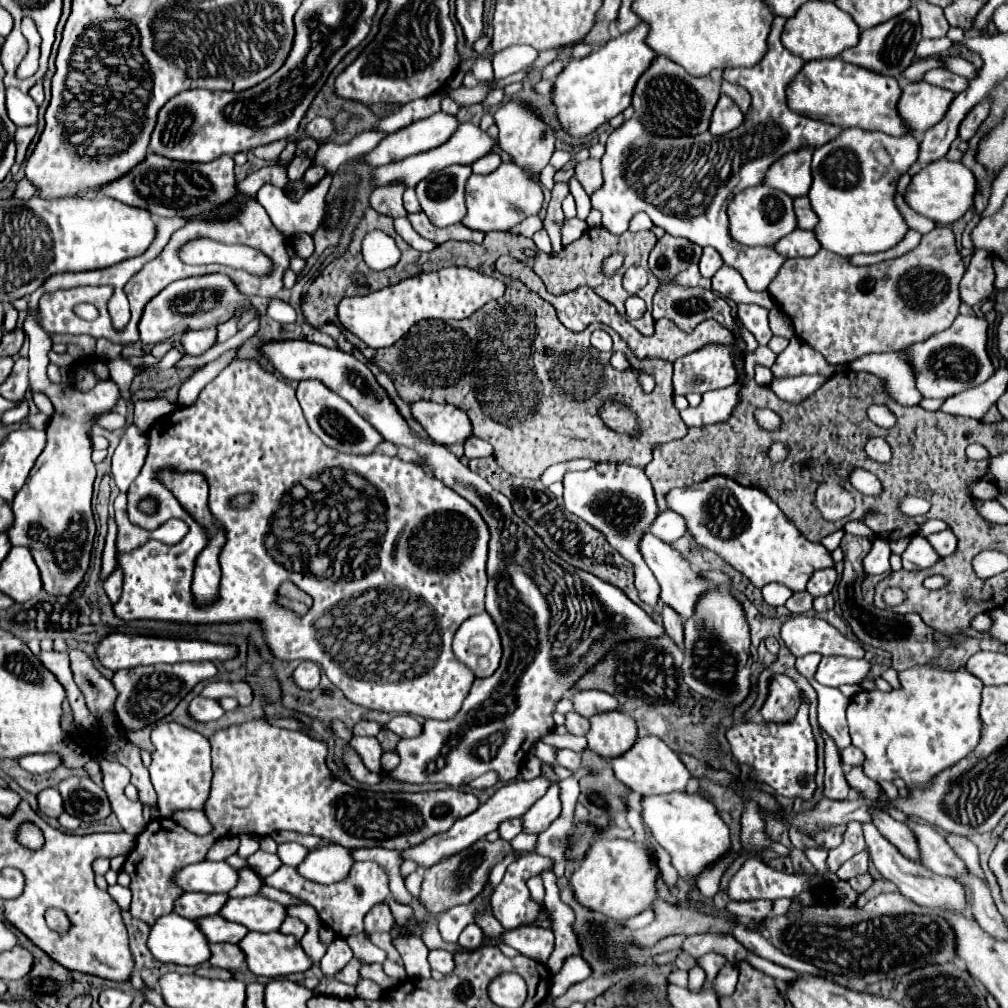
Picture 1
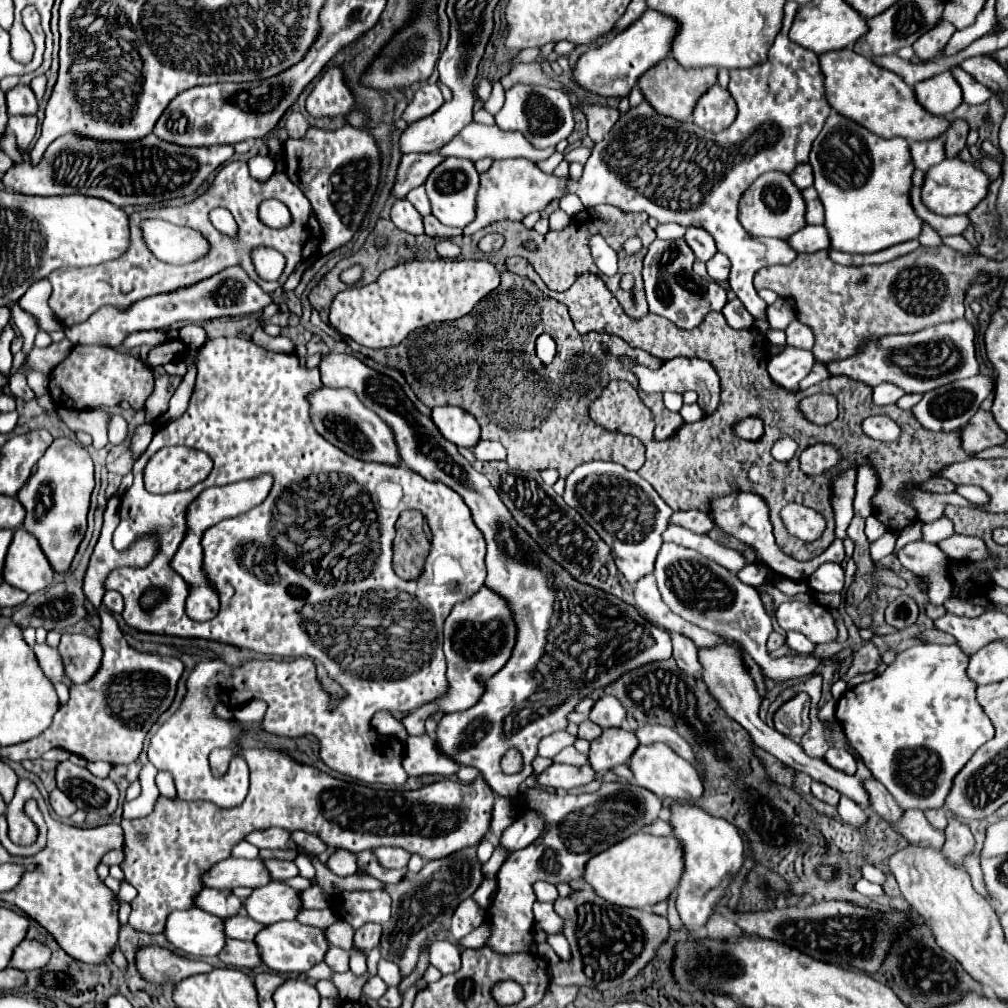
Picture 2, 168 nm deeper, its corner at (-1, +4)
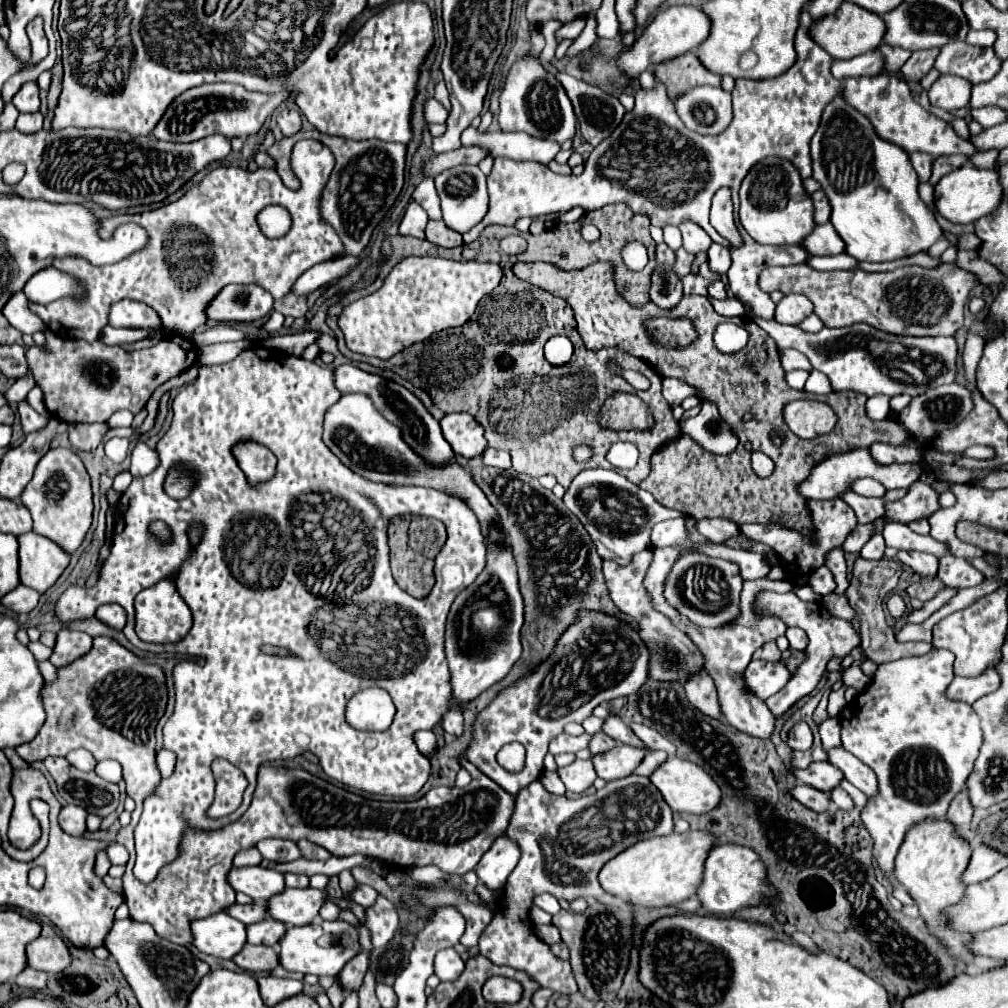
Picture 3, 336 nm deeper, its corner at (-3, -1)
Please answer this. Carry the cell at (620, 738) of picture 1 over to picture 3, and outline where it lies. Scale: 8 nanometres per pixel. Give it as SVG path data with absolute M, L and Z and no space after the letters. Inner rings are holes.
M621 744L621 746L615 746L613 750L609 750L605 754L593 756L593 764L595 764L597 776L609 782L609 780L631 776L633 770L643 760L643 756L645 756L645 750Z

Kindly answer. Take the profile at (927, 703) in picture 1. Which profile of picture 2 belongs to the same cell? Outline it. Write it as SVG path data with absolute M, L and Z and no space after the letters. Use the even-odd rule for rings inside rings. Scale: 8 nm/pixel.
M913 645L911 649L901 651L875 679L847 689L837 701L835 719L843 725L849 743L903 811L941 809L951 791L953 777L995 733L989 717L975 699L973 681L965 677L967 663L969 657L965 657L957 645Z

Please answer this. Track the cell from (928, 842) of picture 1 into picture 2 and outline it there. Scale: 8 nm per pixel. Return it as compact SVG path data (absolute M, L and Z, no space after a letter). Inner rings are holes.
M867 779L867 781L861 781L867 795L869 795L869 801L871 801L871 807L881 815L885 817L887 821L897 821L903 811L899 809L899 805L893 801L893 797L889 797L889 791L877 781L877 779Z

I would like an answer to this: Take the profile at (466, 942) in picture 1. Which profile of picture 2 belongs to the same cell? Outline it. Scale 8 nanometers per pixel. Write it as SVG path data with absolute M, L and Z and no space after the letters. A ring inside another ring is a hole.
M465 899L451 917L451 939L461 941L467 933L487 921L487 911L477 905L475 899Z

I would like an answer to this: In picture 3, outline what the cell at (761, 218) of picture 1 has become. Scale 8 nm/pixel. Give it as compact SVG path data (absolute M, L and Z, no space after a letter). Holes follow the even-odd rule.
M765 158L757 166L749 170L745 176L741 190L741 208L739 220L749 236L759 244L771 246L787 246L801 244L807 234L815 228L813 222L813 202L805 192L799 172L791 166L791 162L779 158Z

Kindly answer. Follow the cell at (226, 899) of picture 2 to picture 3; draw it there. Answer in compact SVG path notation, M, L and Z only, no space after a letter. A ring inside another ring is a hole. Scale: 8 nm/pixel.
M253 902L253 904L231 904L231 906L225 906L225 910L223 910L225 914L231 914L235 920L239 920L239 922L243 922L243 924L255 924L255 922L259 922L259 920L263 920L263 916L265 916L265 904L257 904L257 902Z

